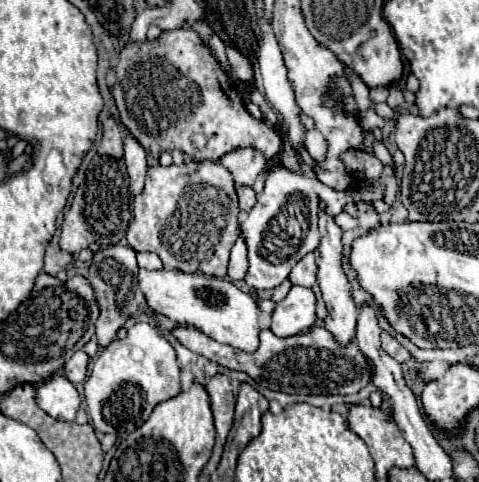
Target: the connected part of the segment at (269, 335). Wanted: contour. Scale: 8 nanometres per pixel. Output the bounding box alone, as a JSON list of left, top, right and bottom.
[172,327,370,395]

